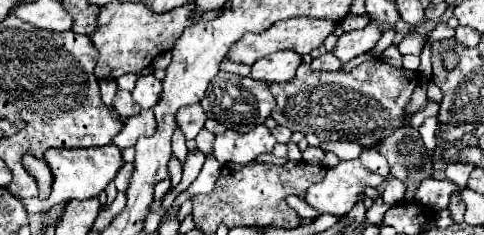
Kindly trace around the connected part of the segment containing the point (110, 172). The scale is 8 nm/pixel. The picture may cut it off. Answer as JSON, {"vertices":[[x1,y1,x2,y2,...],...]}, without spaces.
{"vertices":[[104,145,104,147,88,147,88,149,68,149,68,147,60,147,60,149,48,149,44,153,44,159,48,161,52,173,54,173,54,185,52,185,52,193,48,199,22,199,24,201,24,209,28,213,44,213,48,211,52,205,60,203,60,201,70,201,70,199,88,199,88,197,98,197,108,183,114,181,116,173,120,171,120,167,124,165,122,161,122,153,116,145]]}

